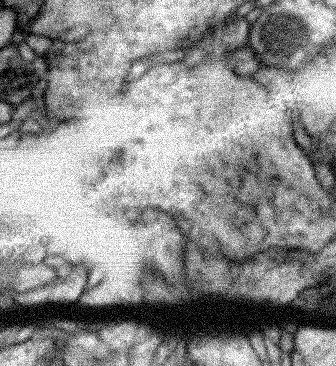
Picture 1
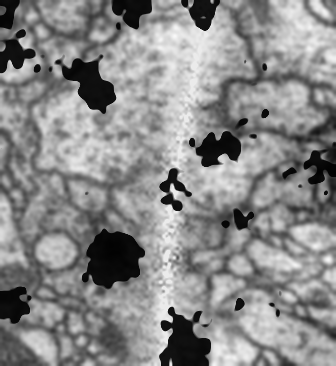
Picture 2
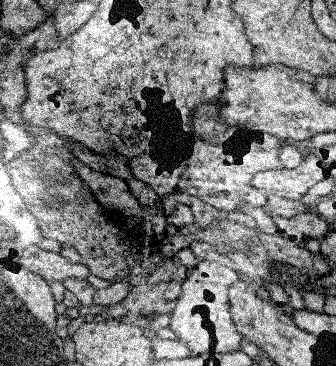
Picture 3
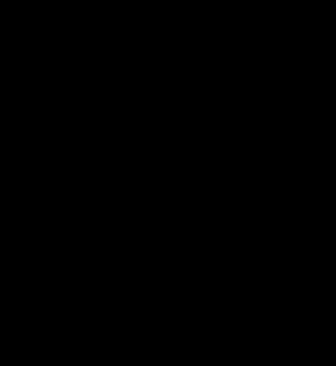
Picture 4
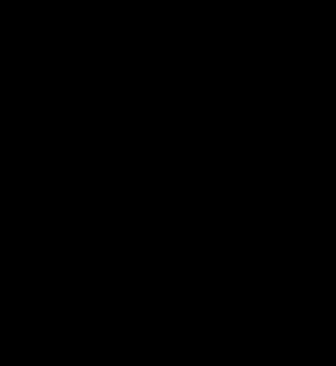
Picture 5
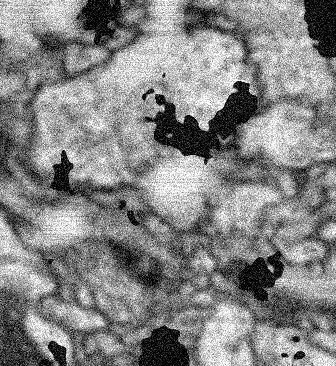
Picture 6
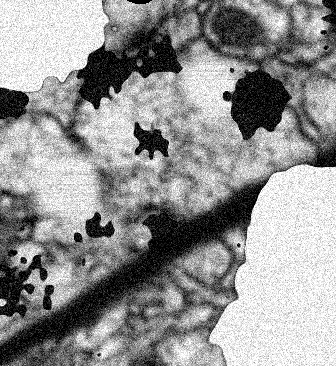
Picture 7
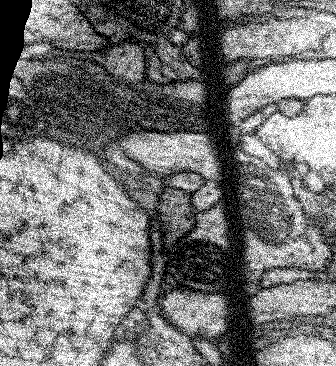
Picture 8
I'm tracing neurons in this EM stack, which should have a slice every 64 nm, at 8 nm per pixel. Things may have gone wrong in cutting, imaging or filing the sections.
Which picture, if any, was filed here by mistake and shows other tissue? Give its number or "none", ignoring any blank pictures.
8

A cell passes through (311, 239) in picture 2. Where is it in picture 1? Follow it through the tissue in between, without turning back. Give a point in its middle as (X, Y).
(58, 293)

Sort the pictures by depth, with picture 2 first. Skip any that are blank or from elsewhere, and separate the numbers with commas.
2, 3, 6, 7, 1

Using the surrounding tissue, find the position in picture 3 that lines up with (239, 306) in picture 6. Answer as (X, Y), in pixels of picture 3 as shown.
(222, 267)

